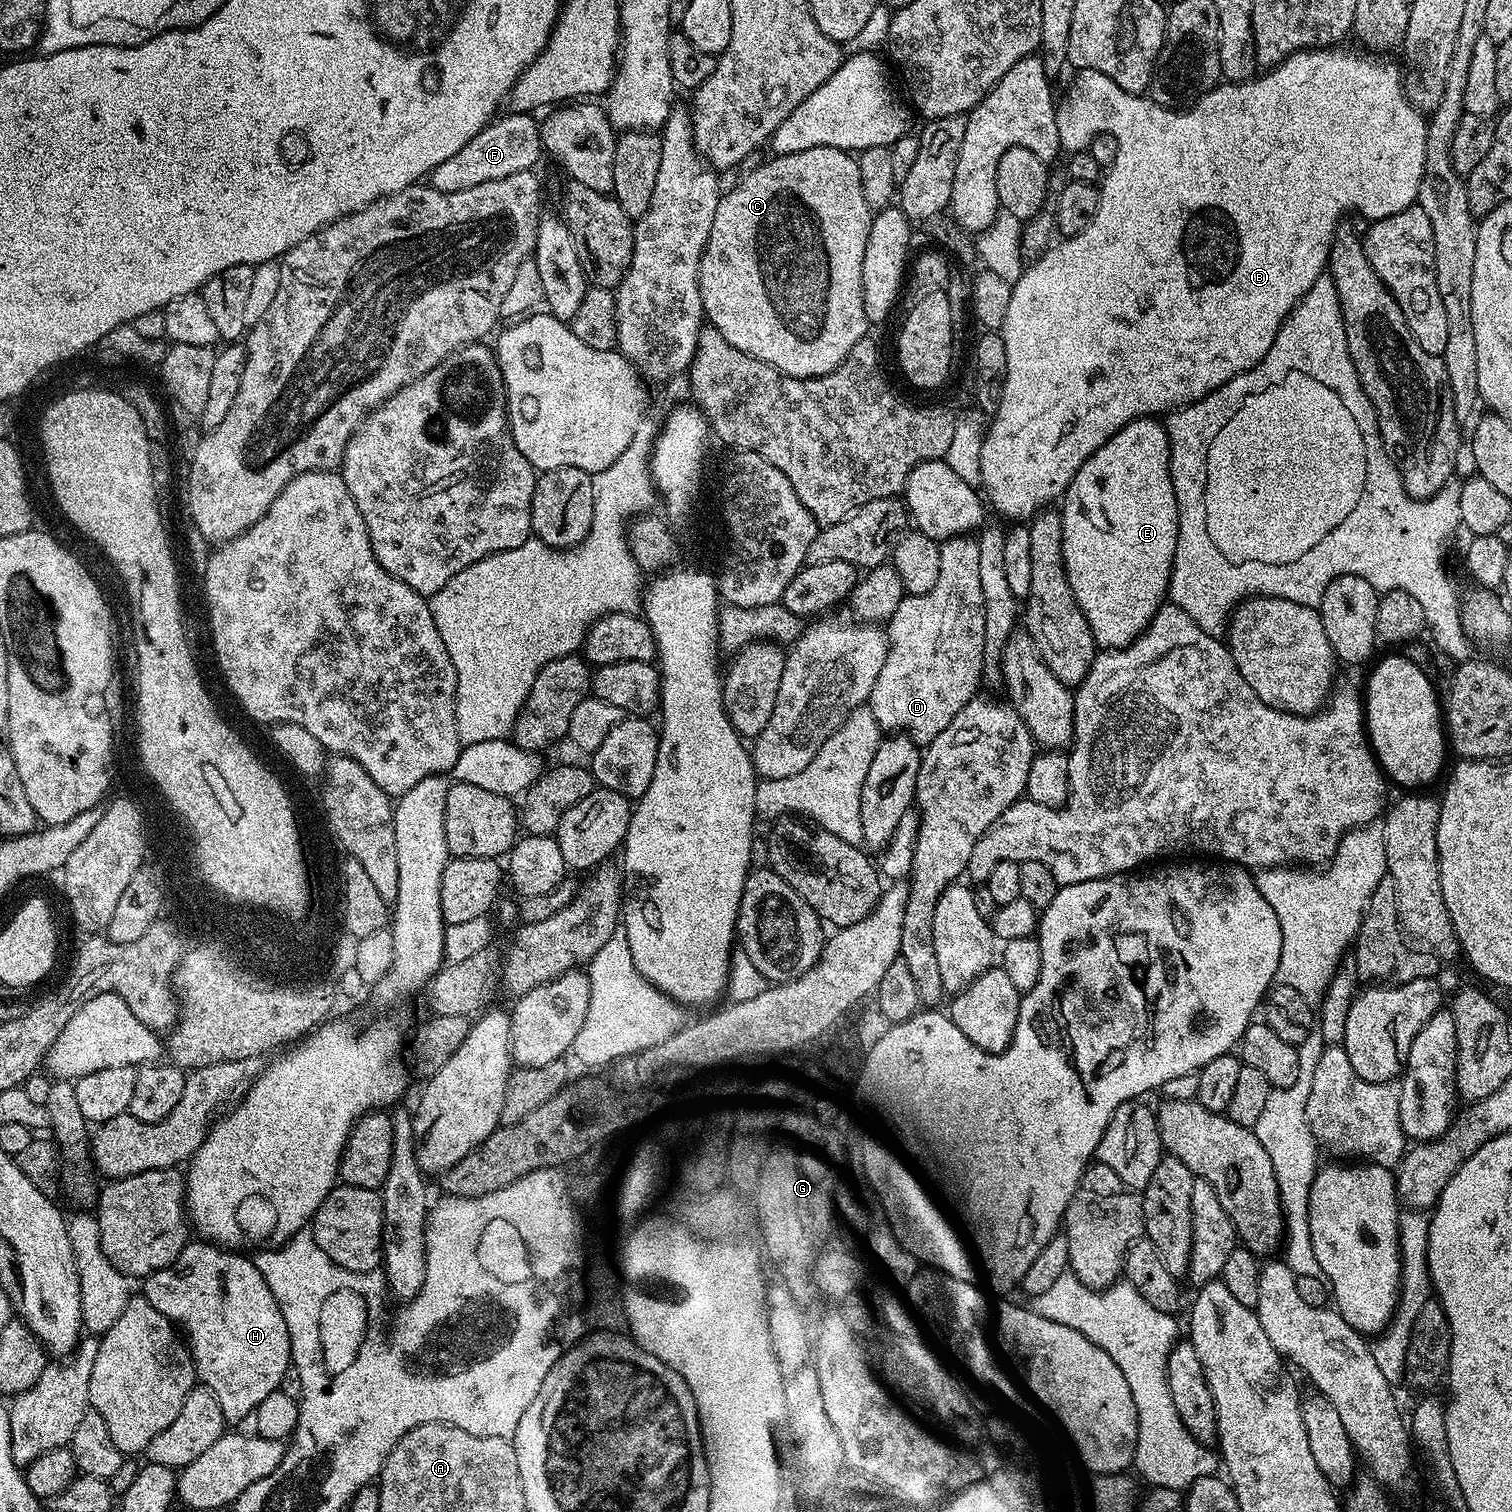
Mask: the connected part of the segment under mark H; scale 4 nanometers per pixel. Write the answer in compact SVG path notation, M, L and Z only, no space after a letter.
M211 1242L196 1243L200 1244L185 1244L174 1263L147 1276L142 1294L158 1314L171 1320L186 1337L199 1383L218 1398L225 1421L236 1426L239 1420L248 1420L259 1403L284 1384L284 1375L287 1372L289 1375L292 1362L290 1334L286 1330L286 1318L282 1318L282 1310L274 1302L274 1294L270 1294L270 1286L266 1286L266 1278L262 1278L255 1259L247 1260L239 1256L239 1251L225 1250Z

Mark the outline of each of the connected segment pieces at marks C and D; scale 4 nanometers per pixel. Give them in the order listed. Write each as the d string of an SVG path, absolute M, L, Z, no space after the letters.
M818 146L802 150L798 154L773 155L771 159L765 164L758 165L753 172L746 173L729 192L727 189L721 195L718 210L714 210L714 226L710 226L708 241L700 259L698 286L707 323L716 328L718 334L722 334L726 342L730 342L730 346L742 350L742 354L750 354L774 366L788 376L809 380L815 376L825 376L835 370L869 331L862 290L862 258L866 254L866 238L870 234L874 212L869 208L866 198L862 198L860 161L853 153L842 148Z
M971 535L953 536L939 545L941 554L941 573L938 582L929 593L917 596L905 595L902 602L894 610L894 614L886 621L886 635L888 638L888 653L882 662L882 670L878 670L878 680L874 682L874 690L868 695L867 707L872 709L878 726L888 734L907 734L918 745L927 746L931 740L938 738L946 726L950 726L954 714L966 706L977 695L976 687L984 676L984 639L986 638L986 618L984 617L984 599L982 598L982 582L978 579L978 546Z

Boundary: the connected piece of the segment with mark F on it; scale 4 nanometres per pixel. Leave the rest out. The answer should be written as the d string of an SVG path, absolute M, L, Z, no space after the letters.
M509 111L509 116L497 115L484 127L454 158L446 158L442 166L434 166L430 173L430 186L434 190L453 192L454 190L470 190L482 182L494 182L498 178L510 178L510 174L527 172L535 169L542 157L540 129L531 115Z

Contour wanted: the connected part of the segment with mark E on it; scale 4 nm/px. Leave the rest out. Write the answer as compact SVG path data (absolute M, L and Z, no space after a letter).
M1156 418L1132 420L1126 426L1122 426L1122 430L1118 430L1118 434L1114 434L1114 438L1110 438L1104 443L1093 456L1086 458L1086 462L1082 462L1082 466L1074 474L1067 492L1062 497L1063 504L1064 508L1062 507L1060 512L1062 518L1062 554L1070 582L1070 590L1074 594L1082 614L1086 614L1086 622L1090 626L1092 637L1096 639L1097 645L1104 650L1125 648L1128 644L1133 644L1148 629L1154 614L1166 602L1168 583L1172 577L1172 563L1178 542L1178 502L1174 494L1174 482L1170 470L1170 442L1168 441L1167 427Z

